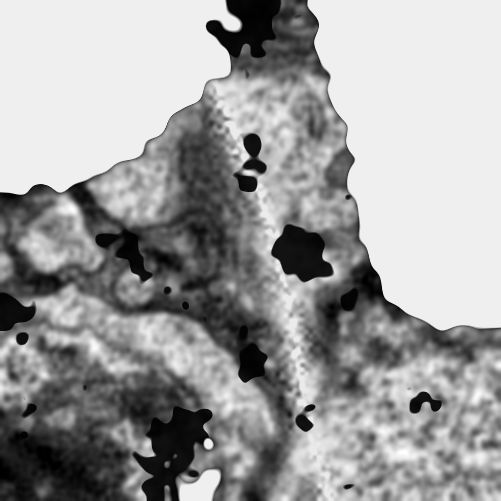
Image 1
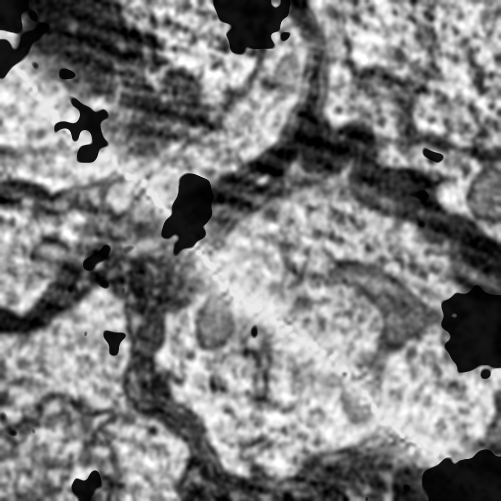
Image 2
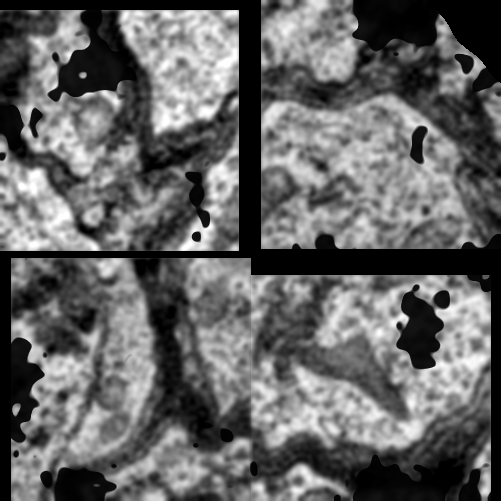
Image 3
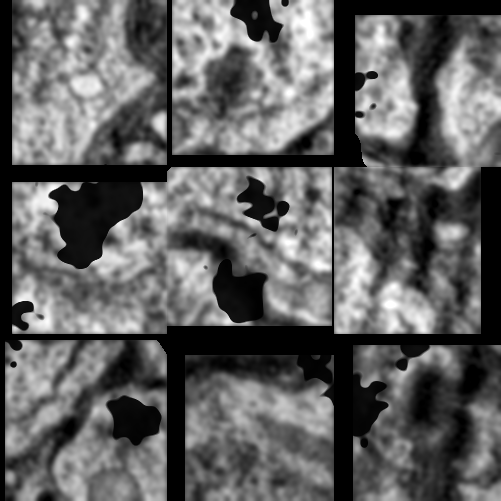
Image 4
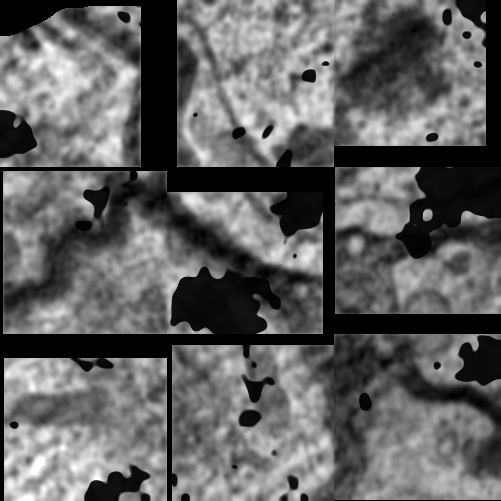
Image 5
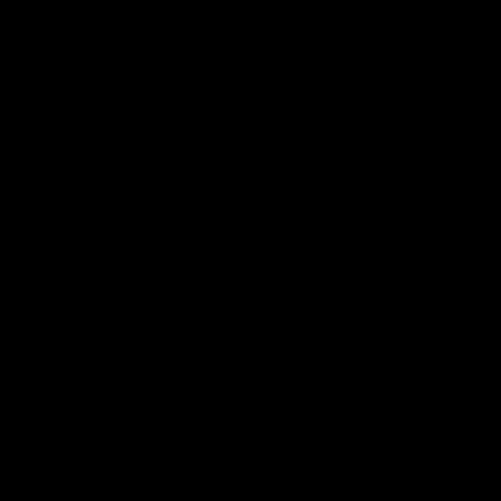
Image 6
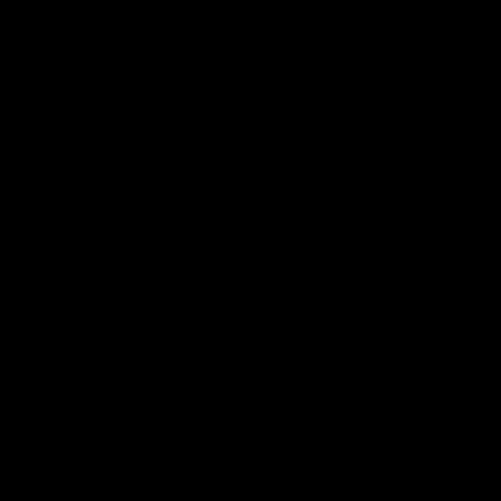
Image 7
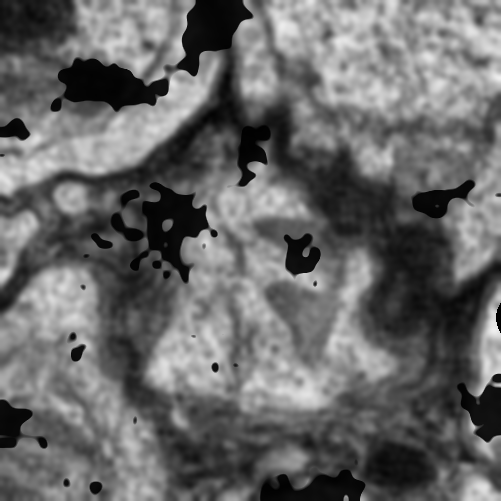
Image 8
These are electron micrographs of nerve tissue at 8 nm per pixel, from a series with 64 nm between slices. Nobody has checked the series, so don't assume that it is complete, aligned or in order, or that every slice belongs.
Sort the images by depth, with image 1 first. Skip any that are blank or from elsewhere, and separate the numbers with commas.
1, 8, 2, 3, 5, 4

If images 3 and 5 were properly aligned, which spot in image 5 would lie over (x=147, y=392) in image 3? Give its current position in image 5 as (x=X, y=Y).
(x=186, y=202)

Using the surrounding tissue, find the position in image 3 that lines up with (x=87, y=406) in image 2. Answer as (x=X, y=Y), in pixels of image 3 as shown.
(x=226, y=52)

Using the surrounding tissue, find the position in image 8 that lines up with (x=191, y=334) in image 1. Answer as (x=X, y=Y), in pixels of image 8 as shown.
(x=131, y=154)

